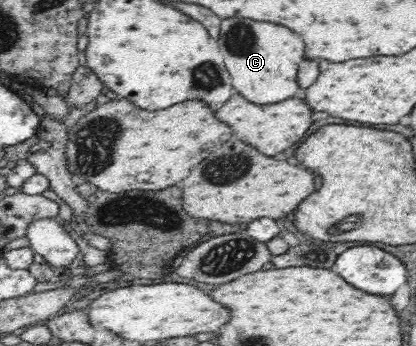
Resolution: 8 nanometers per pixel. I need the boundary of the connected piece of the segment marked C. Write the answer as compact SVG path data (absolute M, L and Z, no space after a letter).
M227 19L221 23L218 44L233 87L247 101L255 105L275 105L302 95L303 89L297 82L297 67L303 61L305 43L297 33L281 25Z

